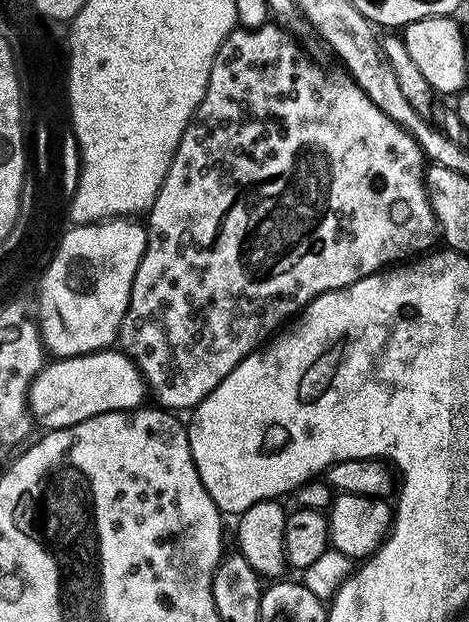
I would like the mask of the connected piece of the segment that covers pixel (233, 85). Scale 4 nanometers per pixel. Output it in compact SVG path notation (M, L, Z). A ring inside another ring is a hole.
M268 23L256 29L236 27L231 30L225 43L221 43L209 71L205 95L181 135L181 143L169 163L161 191L157 191L157 199L145 217L147 246L133 279L129 307L119 328L117 345L139 368L150 396L156 397L159 400L156 402L168 411L194 409L201 399L205 399L205 395L209 395L209 391L213 391L213 387L217 387L217 383L221 383L221 379L225 379L225 375L229 375L229 371L233 371L233 367L237 367L237 363L241 363L241 359L264 344L314 297L349 287L357 283L357 279L365 279L396 263L418 258L437 241L433 207L427 198L427 188L423 186L425 156L413 135L385 115L348 72L330 73L317 62L310 61L303 54L302 47L282 28L286 29L279 23Z

